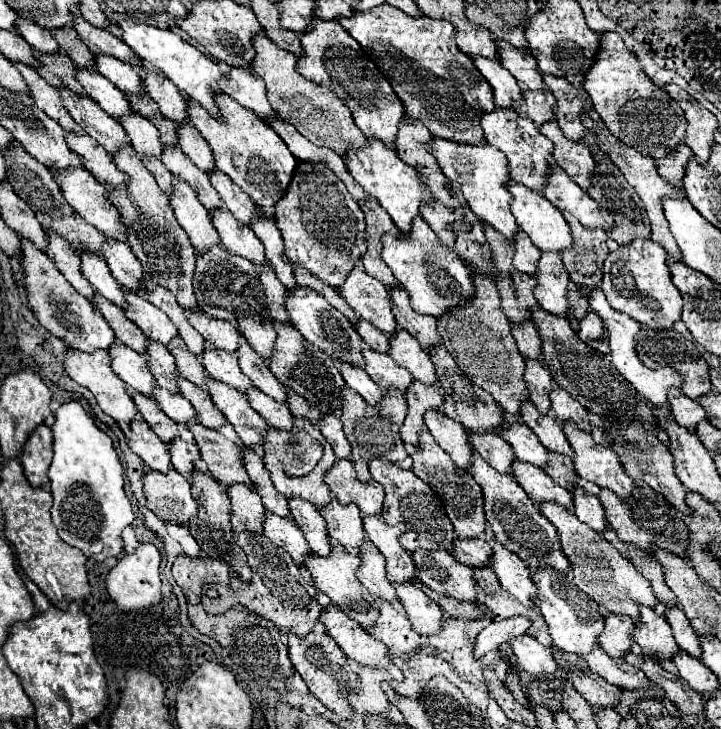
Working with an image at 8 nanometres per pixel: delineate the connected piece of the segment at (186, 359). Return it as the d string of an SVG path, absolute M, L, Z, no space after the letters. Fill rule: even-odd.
M173 337L167 349L169 349L169 351L173 353L173 357L175 357L177 371L179 371L185 379L189 379L191 383L195 383L195 385L199 385L201 389L205 389L205 379L207 379L205 369L203 369L203 365L201 365L201 361L199 361L193 353L189 353L189 351L185 349L185 343L181 341L181 337Z

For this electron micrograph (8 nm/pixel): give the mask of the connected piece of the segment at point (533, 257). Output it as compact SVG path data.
M523 231L515 233L513 243L515 243L515 257L513 257L515 269L527 275L533 275L533 269L537 267L537 257L541 257L541 251L533 245L533 241Z

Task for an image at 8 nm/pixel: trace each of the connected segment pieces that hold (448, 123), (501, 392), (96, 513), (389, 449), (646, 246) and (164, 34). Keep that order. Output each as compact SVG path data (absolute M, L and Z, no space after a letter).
M387 3L367 11L355 11L351 17L337 21L387 77L407 117L423 121L433 135L449 141L471 145L485 141L479 117L495 107L493 91L485 77L477 73L473 61L453 45L453 25L449 25L449 21L429 17L415 19Z
M471 271L471 277L475 285L473 299L437 317L437 329L445 349L457 361L459 369L471 381L477 381L481 389L487 389L487 393L491 393L493 399L505 411L517 415L521 401L527 399L525 381L523 381L525 357L519 353L517 343L511 335L509 319L505 317L505 313L501 313L501 299L497 297L497 289L493 289L493 281L479 271Z
M69 401L55 411L53 437L53 461L49 467L53 495L51 517L59 537L89 559L105 561L107 557L119 557L123 551L121 531L135 517L123 491L123 467L113 449L113 441L77 401Z
M345 385L341 389L341 405L343 405L341 407L343 431L345 431L347 441L351 443L351 449L353 449L351 461L353 461L353 467L357 471L357 477L361 481L369 481L371 479L371 473L367 469L369 459L373 459L373 457L385 457L391 463L397 463L397 461L403 461L407 457L405 447L403 447L403 439L399 435L399 429L401 429L401 423L405 419L405 411L407 411L405 397L403 397L401 389L389 389L383 395L381 405L373 407L359 393L355 393L353 389L349 389Z
M633 239L629 245L617 247L609 253L603 265L601 289L609 297L615 311L627 313L631 319L649 329L669 329L681 317L683 299L677 287L671 285L669 267L665 263L665 249L649 239Z
M117 21L113 25L121 29L121 39L135 51L135 55L139 59L143 59L145 63L149 63L149 65L157 67L159 71L163 71L185 95L199 101L209 113L217 115L217 105L213 101L213 91L219 91L217 81L221 79L221 69L217 67L217 63L213 59L209 59L205 53L201 53L191 43L183 41L173 31L157 29L153 25L133 23L133 21Z

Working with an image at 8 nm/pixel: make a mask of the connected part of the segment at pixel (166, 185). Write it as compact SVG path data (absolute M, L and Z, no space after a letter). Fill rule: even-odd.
M131 111L127 117L119 117L119 123L125 129L125 133L129 135L131 145L137 151L137 155L141 157L143 165L155 175L159 187L167 195L173 189L173 175L161 163L163 145L159 141L159 131L155 129L155 125L151 125L145 117L141 117L135 111Z

